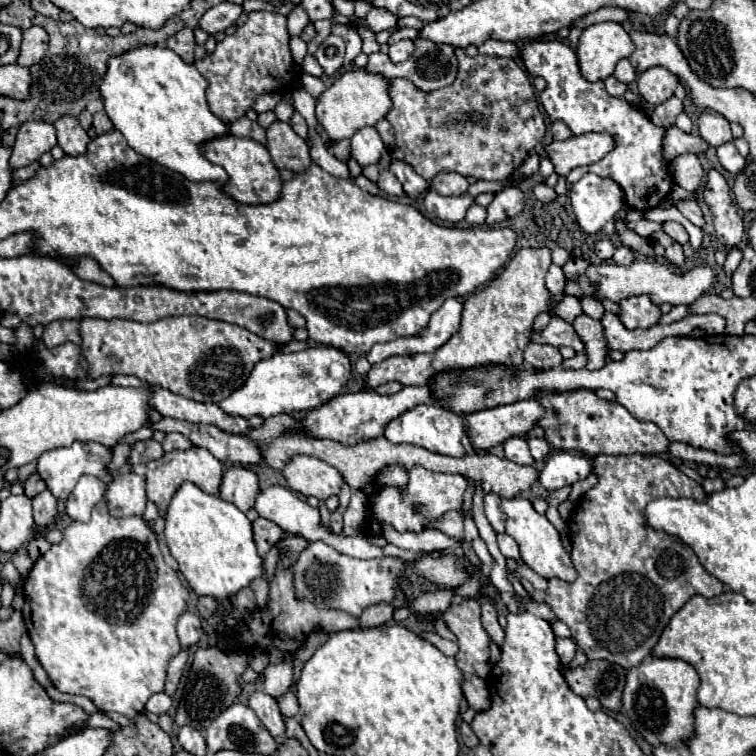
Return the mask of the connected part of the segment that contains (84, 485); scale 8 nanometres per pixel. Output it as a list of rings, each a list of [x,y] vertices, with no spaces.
[[[83,475],[73,489],[73,499],[67,499],[67,515],[73,521],[89,521],[93,507],[105,495],[105,481],[95,479],[93,475]]]

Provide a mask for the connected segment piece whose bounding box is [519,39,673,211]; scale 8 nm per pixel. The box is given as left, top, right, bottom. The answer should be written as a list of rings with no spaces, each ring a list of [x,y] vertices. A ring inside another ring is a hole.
[[[557,39],[551,41],[527,41],[519,47],[521,59],[531,75],[541,75],[547,81],[545,91],[539,95],[543,109],[551,117],[551,121],[565,121],[573,135],[581,135],[587,131],[601,131],[609,133],[615,139],[615,149],[603,161],[597,161],[587,167],[575,167],[567,175],[567,183],[577,183],[585,173],[597,173],[603,177],[611,177],[619,183],[621,191],[625,193],[627,205],[633,209],[645,211],[659,205],[671,191],[673,179],[667,171],[667,161],[661,155],[661,143],[665,129],[657,127],[649,121],[649,117],[641,111],[631,107],[623,97],[613,97],[605,91],[603,81],[589,83],[581,77],[577,55],[573,49]]]

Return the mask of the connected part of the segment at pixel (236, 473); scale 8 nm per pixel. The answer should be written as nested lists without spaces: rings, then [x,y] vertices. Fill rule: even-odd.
[[[233,465],[223,473],[219,497],[223,501],[237,505],[243,513],[247,513],[253,507],[257,493],[259,493],[259,481],[251,469]]]

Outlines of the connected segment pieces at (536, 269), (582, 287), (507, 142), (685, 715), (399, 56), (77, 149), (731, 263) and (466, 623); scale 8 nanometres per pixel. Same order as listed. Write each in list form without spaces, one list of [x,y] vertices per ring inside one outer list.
[[[539,247],[539,249],[519,249],[509,265],[487,283],[485,289],[469,295],[463,303],[463,319],[461,319],[461,329],[455,333],[443,347],[439,347],[433,353],[419,353],[415,357],[389,357],[383,363],[377,363],[369,369],[365,383],[369,389],[375,389],[383,383],[389,381],[399,381],[401,385],[427,385],[431,375],[443,369],[467,369],[467,367],[479,367],[485,363],[495,363],[495,365],[523,365],[523,351],[529,343],[529,333],[533,329],[533,319],[549,311],[549,293],[545,289],[545,273],[551,265],[551,249]]]
[[[643,257],[643,259],[635,259],[631,265],[617,265],[617,263],[601,263],[601,265],[591,265],[587,269],[587,277],[579,277],[577,281],[565,281],[565,295],[573,295],[573,297],[581,297],[581,295],[597,295],[595,289],[591,287],[591,283],[599,285],[599,295],[619,303],[621,299],[629,297],[629,295],[641,295],[647,293],[655,303],[671,303],[671,305],[691,305],[695,303],[695,299],[699,299],[701,295],[709,293],[709,289],[713,289],[713,285],[717,283],[717,273],[713,267],[705,265],[705,263],[697,263],[693,269],[685,271],[685,273],[675,273],[667,263],[657,261],[653,257]]]
[[[455,49],[455,53],[459,59],[459,73],[449,87],[425,93],[407,79],[391,79],[393,107],[387,113],[387,121],[395,129],[397,143],[385,151],[379,163],[389,167],[391,161],[399,159],[411,165],[417,175],[423,175],[425,181],[431,181],[439,171],[455,171],[463,177],[485,181],[503,181],[537,149],[545,135],[545,119],[539,111],[535,89],[527,73],[513,59],[489,55],[467,57],[463,49]]]
[[[653,657],[627,671],[627,683],[623,689],[623,709],[633,727],[655,745],[679,745],[693,733],[693,709],[697,703],[699,675],[681,659]]]
[[[403,39],[403,41],[397,41],[397,43],[389,45],[389,57],[391,57],[393,63],[401,63],[401,61],[409,59],[409,55],[413,53],[413,49],[415,49],[413,41]]]
[[[63,115],[63,119],[55,121],[55,129],[57,129],[57,141],[59,141],[61,149],[67,155],[81,155],[81,153],[85,153],[87,143],[89,143],[89,135],[79,125],[79,121],[75,117]]]
[[[733,247],[731,251],[729,251],[729,255],[727,255],[727,261],[725,261],[725,271],[731,275],[737,267],[739,267],[739,263],[741,263],[741,257],[743,257],[743,253],[741,253],[741,249],[739,247]]]
[[[465,599],[465,603],[449,605],[443,613],[433,613],[433,621],[441,619],[459,639],[459,653],[463,653],[463,663],[457,667],[465,675],[479,675],[485,679],[491,671],[489,667],[489,635],[481,625],[481,603],[477,599]]]

